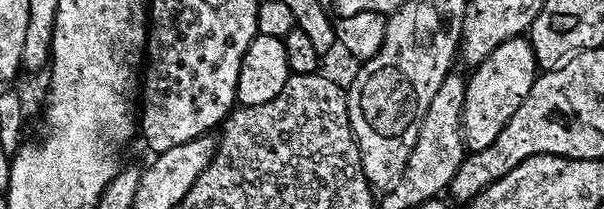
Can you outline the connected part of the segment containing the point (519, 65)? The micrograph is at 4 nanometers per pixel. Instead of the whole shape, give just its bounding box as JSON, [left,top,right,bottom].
[462,36,538,151]

